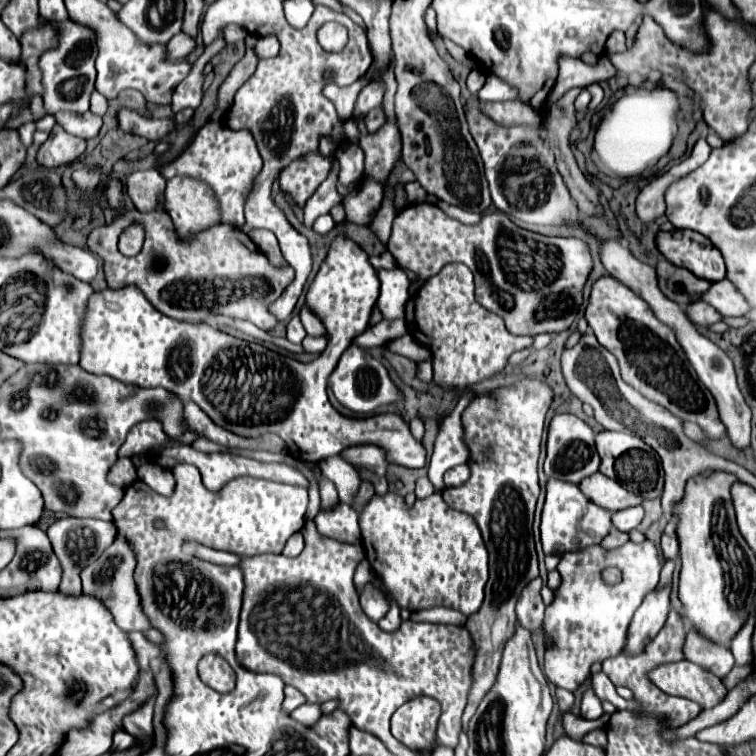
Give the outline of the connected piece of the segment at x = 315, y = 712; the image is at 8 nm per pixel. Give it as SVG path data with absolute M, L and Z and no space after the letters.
M304 703L304 705L300 705L296 711L292 711L290 715L292 715L296 721L304 723L304 725L314 725L314 723L320 719L322 711L320 711L320 705L318 705L318 703Z

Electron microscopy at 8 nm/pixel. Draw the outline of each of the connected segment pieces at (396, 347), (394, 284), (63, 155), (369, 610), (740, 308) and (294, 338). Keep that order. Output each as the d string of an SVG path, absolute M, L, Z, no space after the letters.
M408 333L402 335L402 337L396 337L396 339L392 339L392 341L388 341L388 343L386 343L386 349L392 351L392 353L398 353L398 355L404 355L404 357L416 361L416 363L432 357L430 351L428 351L424 345L420 345L420 343L418 343L412 335L408 335Z
M398 269L398 273L392 271L378 271L380 277L380 299L378 299L378 307L384 315L384 319L400 319L404 317L404 307L408 301L408 285L410 279L408 275Z
M54 125L50 137L38 151L38 163L42 167L62 167L76 161L86 151L86 141L66 133L60 125Z
M362 593L360 595L360 605L372 621L380 621L390 609L390 601L386 599L384 593Z
M728 279L714 281L710 285L710 291L702 295L702 301L710 303L724 317L742 317L746 311L750 311L746 299L738 293L738 289Z
M294 315L294 317L290 319L290 323L288 323L286 339L288 339L290 343L298 343L298 345L300 345L304 337L306 337L306 331L304 331L304 327L302 327L302 323L300 323L300 317Z

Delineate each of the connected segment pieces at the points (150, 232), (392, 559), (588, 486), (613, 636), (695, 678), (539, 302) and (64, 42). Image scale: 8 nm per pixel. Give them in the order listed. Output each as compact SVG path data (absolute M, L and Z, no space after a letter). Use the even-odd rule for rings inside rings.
M160 195L158 207L150 213L142 215L126 207L122 215L114 215L110 225L94 227L88 235L88 249L104 261L104 275L110 289L136 285L160 313L190 323L204 323L212 313L222 313L252 321L256 327L268 331L278 323L268 313L268 305L274 303L294 279L292 267L272 267L248 235L236 227L226 227L226 223L210 227L190 243L180 243L164 207L164 195ZM136 219L142 221L146 229L144 247L136 257L124 257L118 251L118 235ZM268 319L272 321L270 325L266 325Z
M434 493L426 499L418 499L412 509L406 507L400 495L384 495L372 497L366 507L360 511L360 531L362 531L362 545L366 557L376 573L376 577L384 583L388 595L402 607L410 611L428 609L434 605L454 607L466 615L472 615L482 605L482 591L488 581L488 551L482 541L480 529L470 519L470 515L450 509L442 499L440 493Z
M594 473L590 475L590 479L584 479L580 483L582 493L592 501L598 503L600 507L606 507L608 511L620 511L632 505L640 505L640 495L626 491L620 483L616 483L614 479L608 479L602 473Z
M646 539L644 543L626 541L616 549L594 545L560 555L558 571L562 585L554 593L552 605L546 607L544 617L544 633L552 639L552 647L544 653L544 675L550 683L576 691L590 675L590 665L602 663L622 651L630 625L630 585L642 585L642 569L648 569L648 553L658 551L654 543ZM610 565L622 569L622 581L618 585L608 585L600 577L600 571Z
M690 661L658 667L650 673L650 679L664 693L686 697L690 701L700 703L704 709L718 705L728 693L716 675Z
M430 203L408 205L394 219L388 251L394 255L398 265L416 273L416 277L422 281L430 279L430 275L436 275L446 263L466 263L476 277L478 303L484 309L500 315L506 323L506 329L514 335L568 331L576 319L576 311L582 307L582 289L592 271L592 257L588 245L580 239L546 237L520 229L504 213L486 213L480 225L464 225L456 219L450 219L440 207Z
M74 21L58 23L60 35L58 35L58 47L52 51L46 51L40 57L40 69L42 69L42 83L44 83L44 107L50 115L56 115L58 111L74 111L74 113L86 113L90 109L90 93L94 91L96 81L96 67L94 59L98 55L94 35L88 27L78 25Z

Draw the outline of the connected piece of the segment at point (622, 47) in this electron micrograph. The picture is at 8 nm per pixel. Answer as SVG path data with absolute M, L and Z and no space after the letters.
M612 33L606 41L606 53L622 53L626 51L626 37L624 33Z

